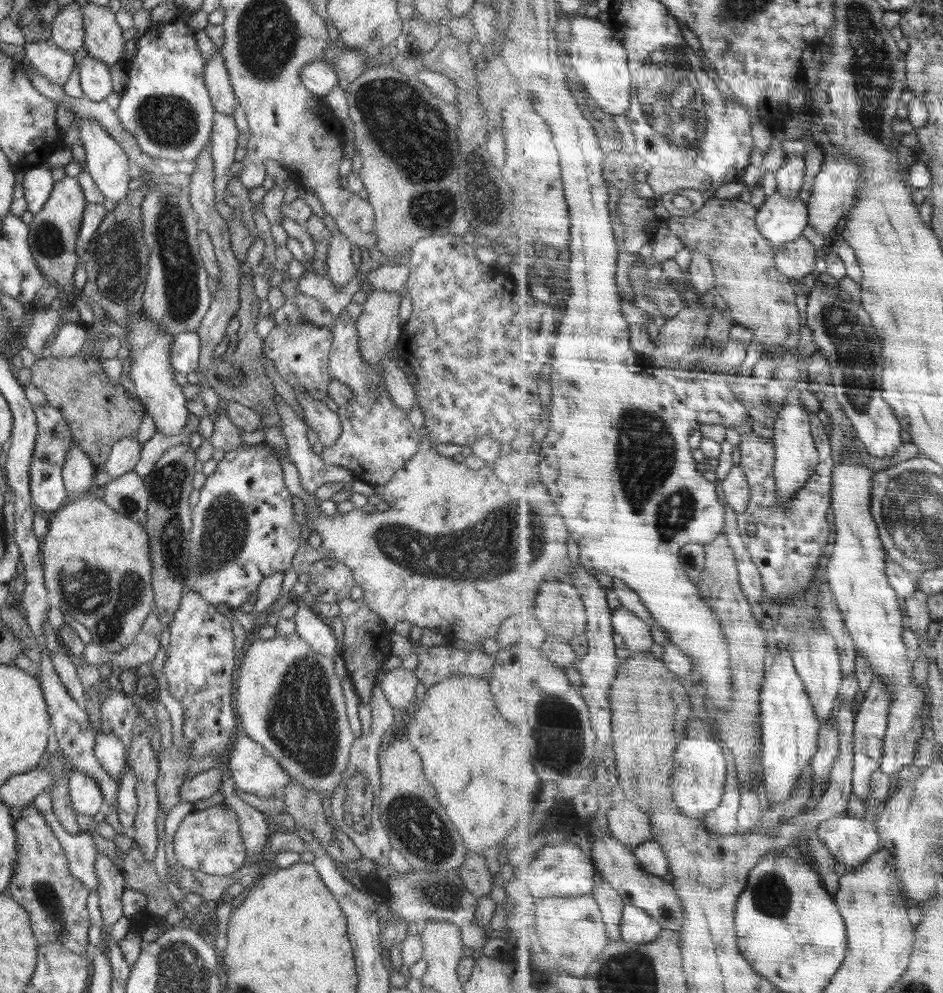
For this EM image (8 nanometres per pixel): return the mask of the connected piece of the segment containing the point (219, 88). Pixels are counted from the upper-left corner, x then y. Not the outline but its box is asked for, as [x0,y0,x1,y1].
[204,50,239,116]

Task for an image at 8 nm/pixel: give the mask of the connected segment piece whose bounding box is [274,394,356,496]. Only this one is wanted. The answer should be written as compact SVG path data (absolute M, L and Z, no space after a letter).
M276 394L274 397L274 404L278 406L278 414L280 414L280 424L282 424L282 432L286 435L288 440L288 457L292 461L293 466L299 473L300 483L309 494L313 496L316 493L318 487L326 485L327 483L354 483L355 477L352 472L347 469L340 469L338 466L329 466L321 462L319 454L313 452L313 446L308 441L309 427L304 422L304 419L300 418L300 415L296 413L296 409L290 406L290 403L286 403L280 395Z

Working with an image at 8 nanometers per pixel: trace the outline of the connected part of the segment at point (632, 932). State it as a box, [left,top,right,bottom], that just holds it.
[623,905,663,948]

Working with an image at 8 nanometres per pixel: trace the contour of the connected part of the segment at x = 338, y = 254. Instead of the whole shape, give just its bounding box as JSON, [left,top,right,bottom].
[326,234,358,288]

